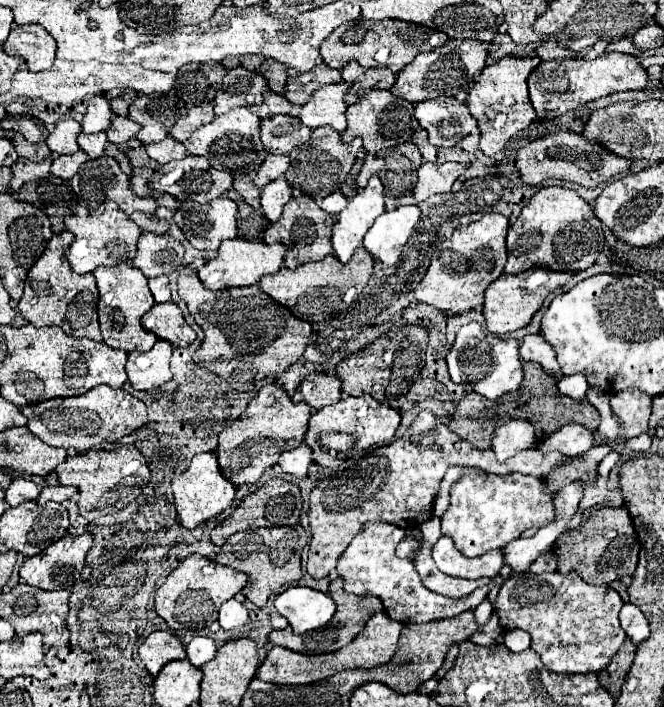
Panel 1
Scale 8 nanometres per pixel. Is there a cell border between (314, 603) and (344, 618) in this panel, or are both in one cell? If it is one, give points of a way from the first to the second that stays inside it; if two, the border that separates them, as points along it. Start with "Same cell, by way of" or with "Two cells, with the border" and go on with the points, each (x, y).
Two cells, with the border (289, 625), (293, 628), (294, 634), (297, 635), (307, 634), (327, 626), (336, 611), (335, 602), (328, 593)

